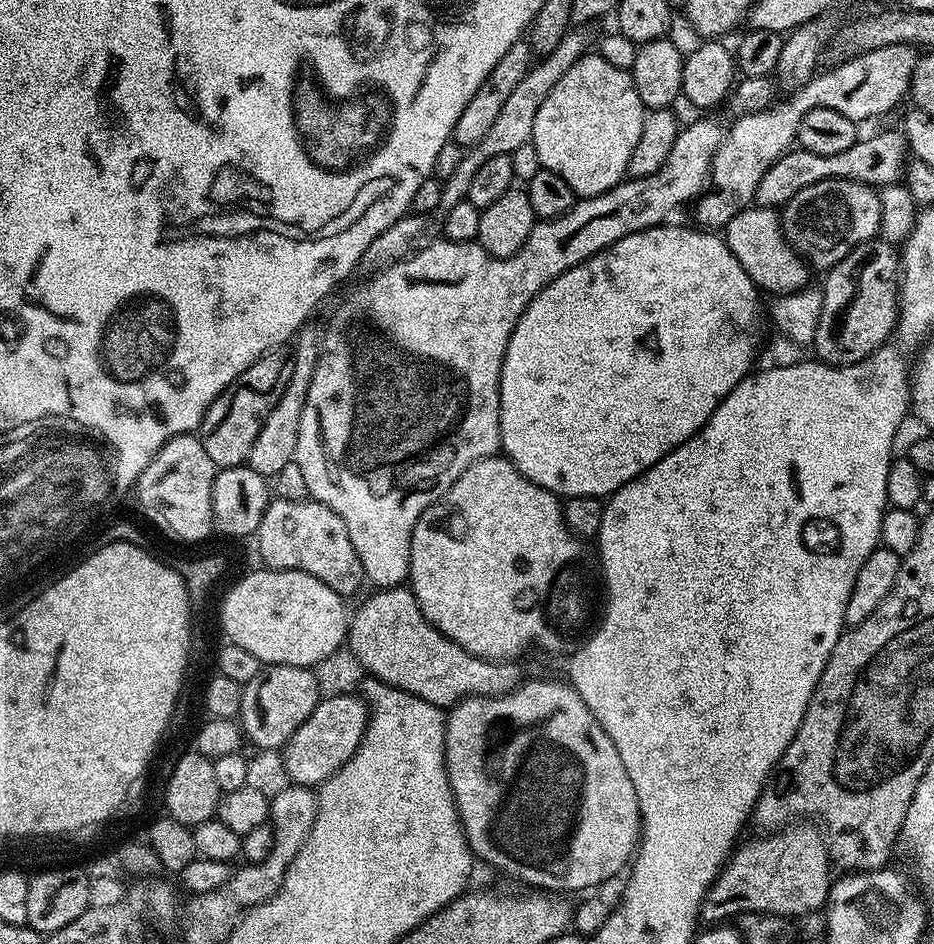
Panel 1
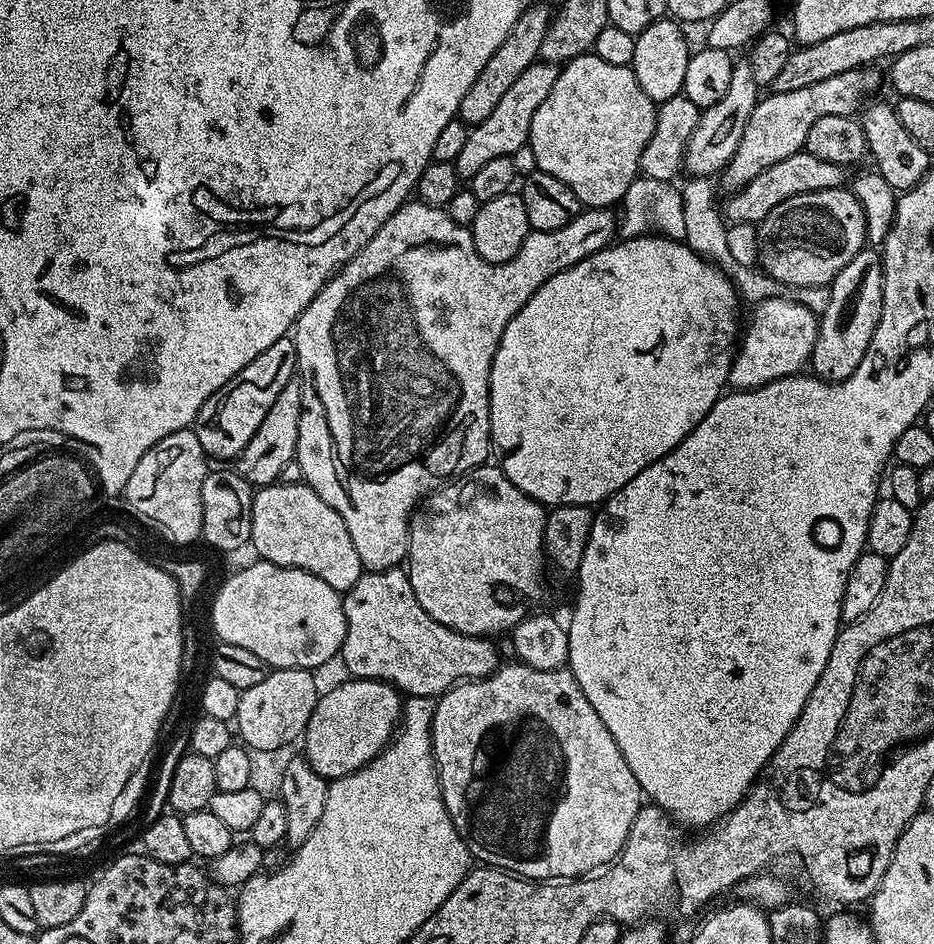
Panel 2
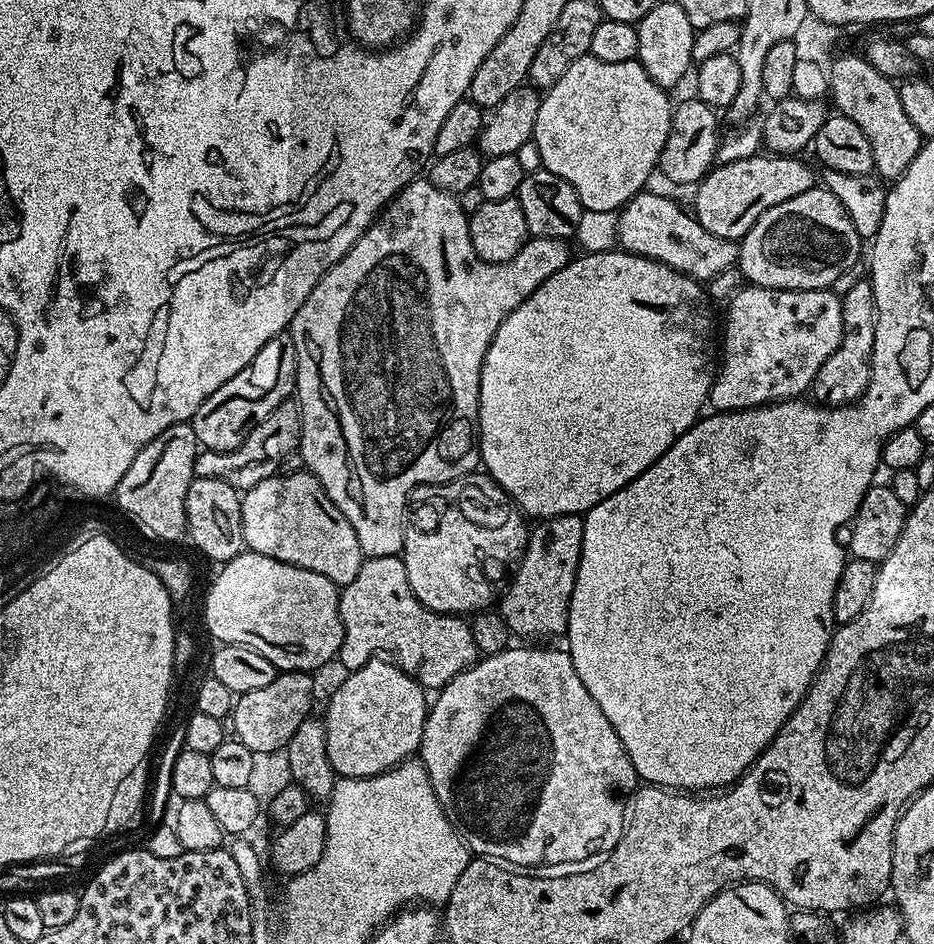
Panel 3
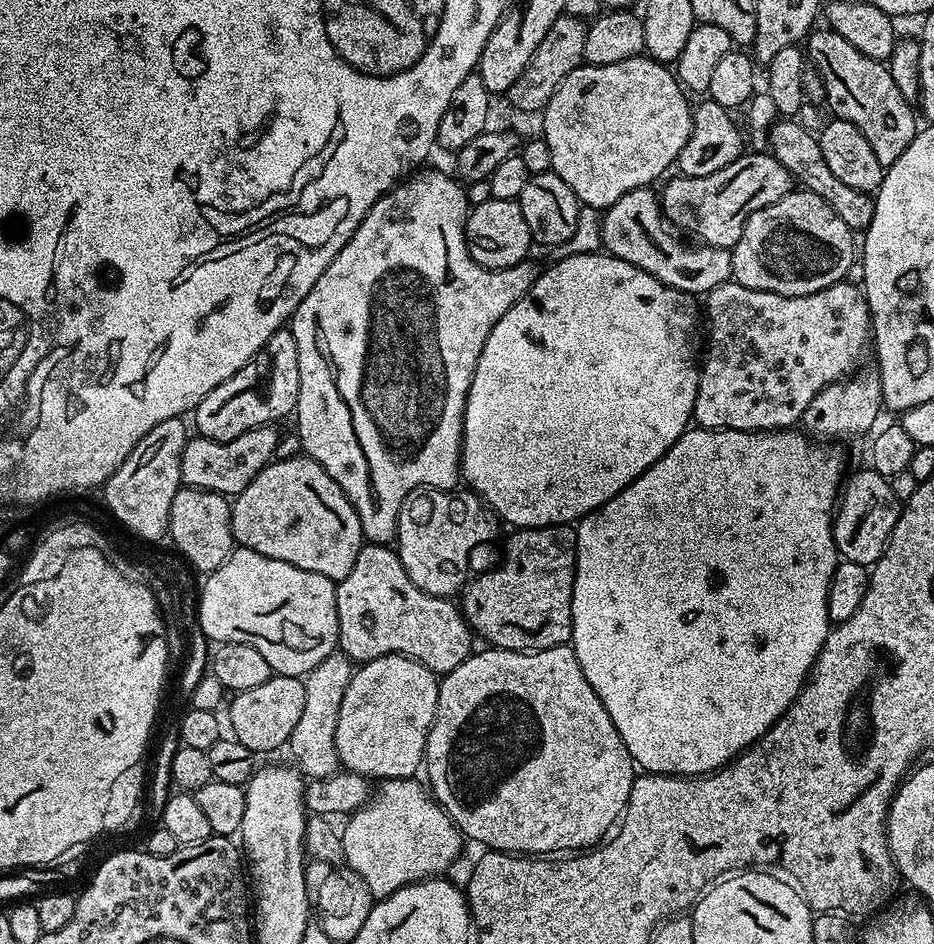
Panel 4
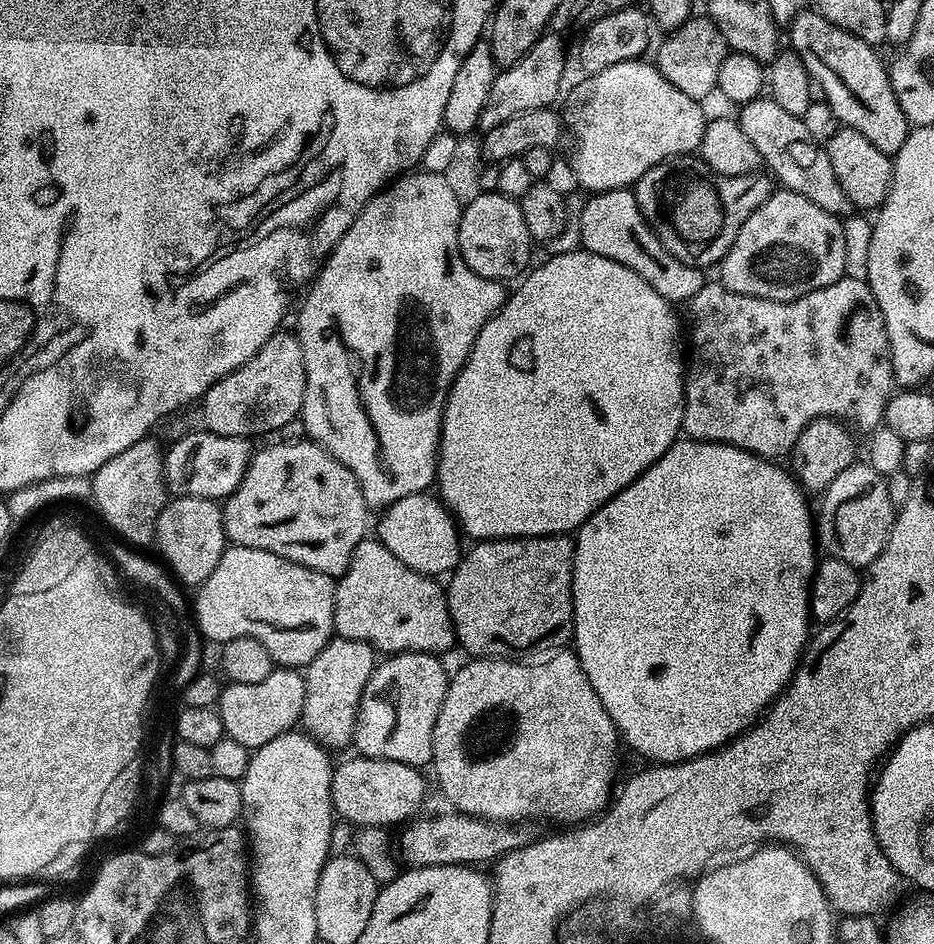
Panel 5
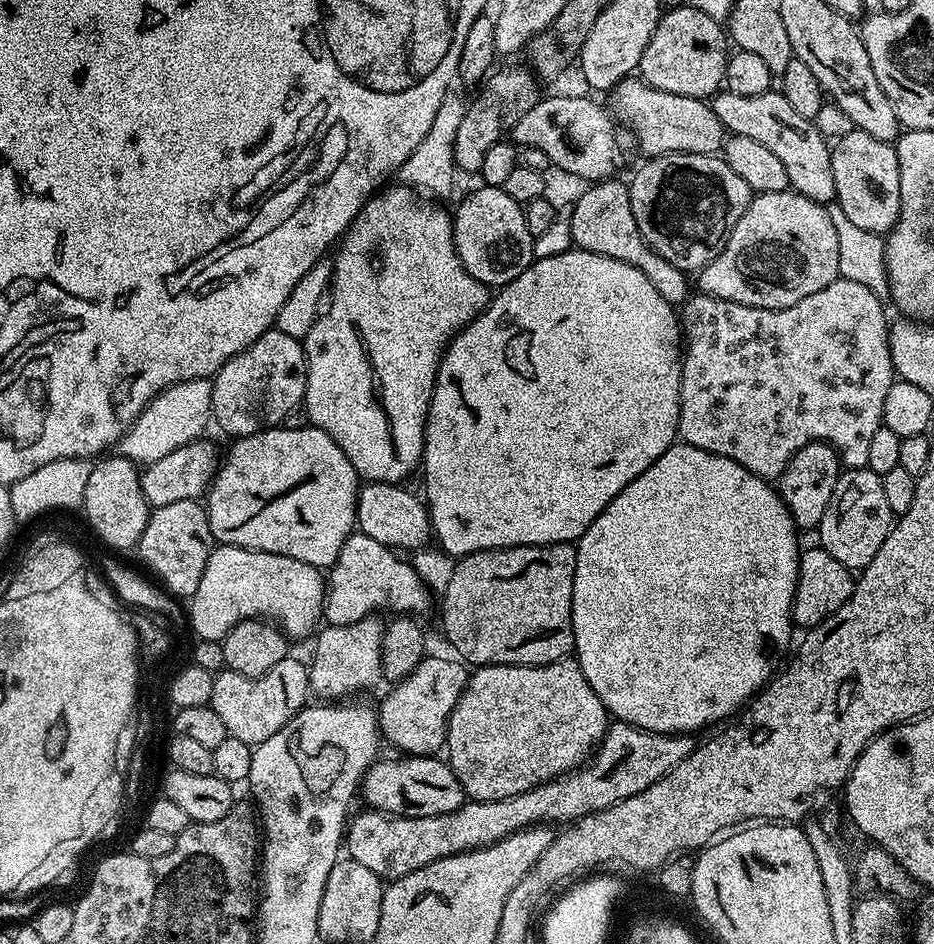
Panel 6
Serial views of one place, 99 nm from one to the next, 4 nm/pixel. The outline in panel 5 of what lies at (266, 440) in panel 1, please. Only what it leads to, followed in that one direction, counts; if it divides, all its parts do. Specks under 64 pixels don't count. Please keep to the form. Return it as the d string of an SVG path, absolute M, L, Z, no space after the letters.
M207 430L188 432L164 453L164 487L173 497L193 496L223 501L238 490L252 461L253 441L242 436L223 436Z

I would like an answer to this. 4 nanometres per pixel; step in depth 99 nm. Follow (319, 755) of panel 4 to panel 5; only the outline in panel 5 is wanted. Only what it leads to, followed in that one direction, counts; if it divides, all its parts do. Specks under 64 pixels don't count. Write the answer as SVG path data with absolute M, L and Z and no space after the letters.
M336 636L328 641L322 650L303 669L302 675L306 686L306 698L304 709L300 715L300 724L303 731L311 736L317 744L329 749L344 748L353 743L356 730L356 715L360 709L362 690L366 690L366 682L370 682L370 674L375 670L378 663L378 653L371 644L361 640L351 640Z

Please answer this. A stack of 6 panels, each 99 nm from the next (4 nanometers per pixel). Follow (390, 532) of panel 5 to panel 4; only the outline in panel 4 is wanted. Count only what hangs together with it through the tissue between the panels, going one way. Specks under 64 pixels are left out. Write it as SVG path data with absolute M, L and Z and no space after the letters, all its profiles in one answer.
M421 486L404 499L404 505L398 518L394 551L399 556L410 582L418 586L418 590L426 590L426 594L434 594L452 598L465 587L466 576L463 572L468 568L468 555L479 544L492 540L496 536L498 517L479 496L464 490L459 496L456 490L441 490L431 486Z

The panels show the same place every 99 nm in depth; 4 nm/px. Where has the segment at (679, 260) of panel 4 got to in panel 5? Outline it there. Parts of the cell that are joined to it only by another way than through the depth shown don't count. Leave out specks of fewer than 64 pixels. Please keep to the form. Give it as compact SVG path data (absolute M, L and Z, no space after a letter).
M631 187L615 188L609 192L598 192L587 197L584 209L580 212L580 240L583 251L593 252L602 258L610 258L638 274L662 298L669 302L687 302L702 290L706 276L701 269L686 266L686 262L678 262L666 246L662 246L661 236L646 222L636 200L636 193Z

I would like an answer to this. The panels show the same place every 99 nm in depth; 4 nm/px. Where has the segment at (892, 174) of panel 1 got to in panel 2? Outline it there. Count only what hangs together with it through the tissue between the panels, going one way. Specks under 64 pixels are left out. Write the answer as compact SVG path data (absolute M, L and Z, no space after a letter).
M798 151L790 154L790 158L782 158L782 162L774 162L774 166L766 166L762 170L764 176L758 174L757 178L750 178L746 186L742 186L736 192L727 197L728 201L722 204L722 215L725 221L730 222L733 216L736 219L734 224L755 224L759 225L761 220L774 210L774 206L782 206L786 198L794 198L794 194L810 194L814 190L834 190L835 188L845 187L850 180L850 172L845 165L835 164L834 162L822 162L822 158L814 158L814 154L806 151Z

